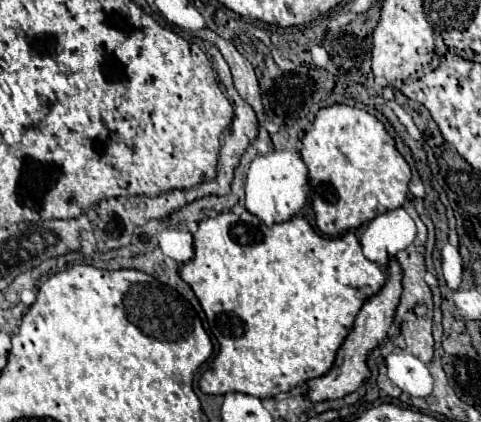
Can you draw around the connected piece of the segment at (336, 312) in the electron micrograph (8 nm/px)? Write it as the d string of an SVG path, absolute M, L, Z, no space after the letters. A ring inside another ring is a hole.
M246 210L242 214L220 212L216 218L198 222L194 252L194 258L180 266L180 278L194 290L220 344L218 356L198 382L204 394L242 392L262 400L290 392L296 384L326 374L362 304L386 282L382 270L364 258L360 242L352 232L340 238L324 238L302 216L268 228Z

